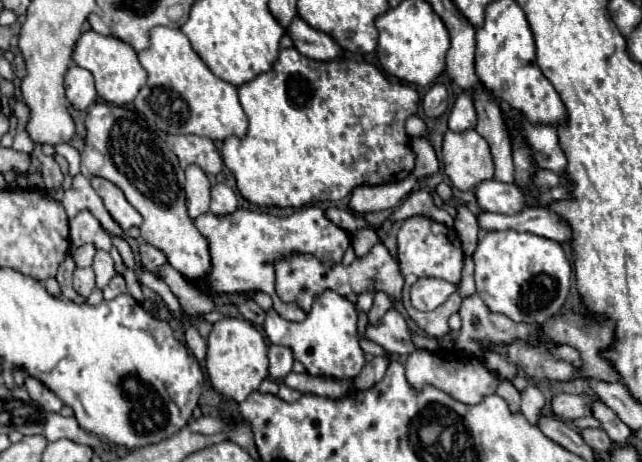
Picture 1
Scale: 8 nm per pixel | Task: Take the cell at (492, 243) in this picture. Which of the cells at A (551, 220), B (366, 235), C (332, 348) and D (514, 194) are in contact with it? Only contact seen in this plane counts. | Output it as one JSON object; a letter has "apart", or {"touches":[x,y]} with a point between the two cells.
{"A":{"touches":[527,232]},"B":"apart","C":"apart","D":"apart"}

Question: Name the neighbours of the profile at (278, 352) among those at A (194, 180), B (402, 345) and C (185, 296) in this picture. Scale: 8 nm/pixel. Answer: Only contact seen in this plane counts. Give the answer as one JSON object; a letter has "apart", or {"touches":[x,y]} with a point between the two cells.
{"A":"apart","B":"apart","C":"apart"}

